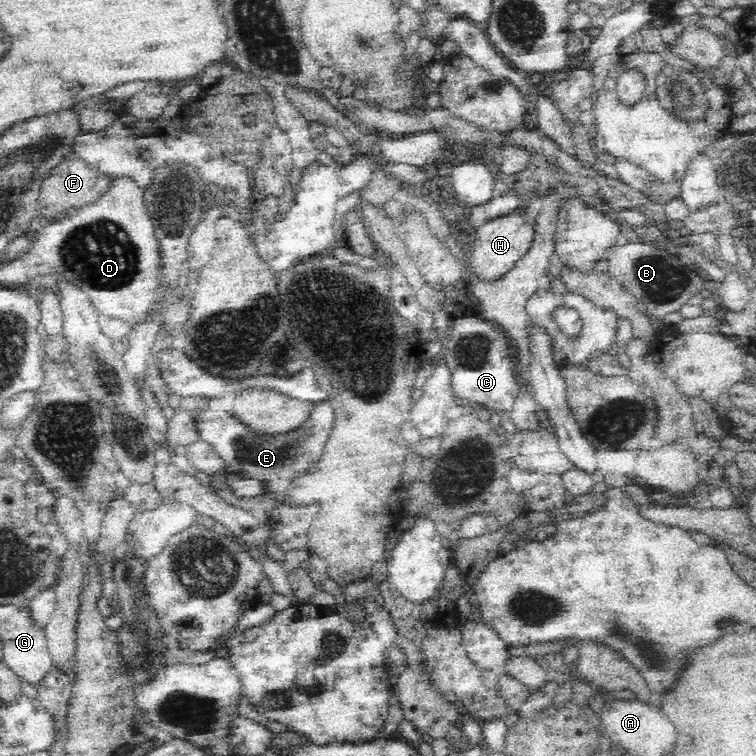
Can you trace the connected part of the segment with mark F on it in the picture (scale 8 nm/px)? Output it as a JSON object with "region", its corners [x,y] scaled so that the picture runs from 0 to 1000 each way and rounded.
{"region":[[[97,206],[82,210],[79,217],[67,222],[53,239],[53,251],[49,265],[52,287],[62,292],[75,288],[75,283],[94,274],[104,276],[110,270],[127,265],[147,242],[147,234],[119,220],[114,213]]]}

